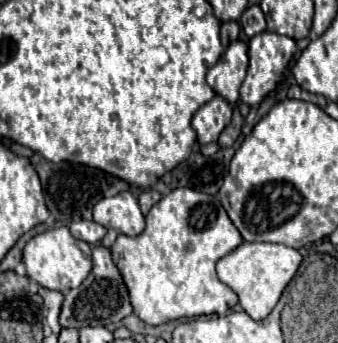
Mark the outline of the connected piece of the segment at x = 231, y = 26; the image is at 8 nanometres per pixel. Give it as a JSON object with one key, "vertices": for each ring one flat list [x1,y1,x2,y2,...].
{"vertices":[[226,21,220,27,220,39,222,39,222,47,228,47,230,43,238,41,240,35,240,25,236,21]]}

